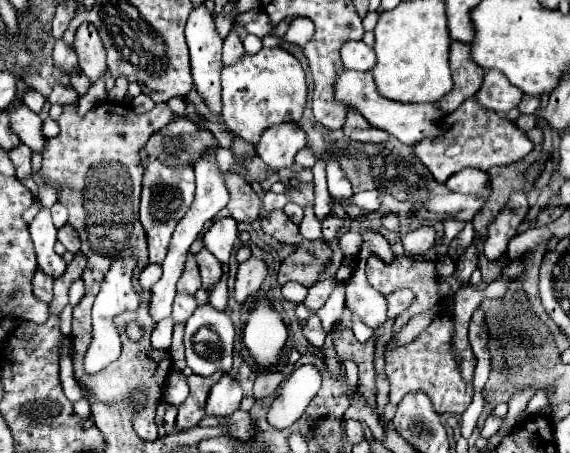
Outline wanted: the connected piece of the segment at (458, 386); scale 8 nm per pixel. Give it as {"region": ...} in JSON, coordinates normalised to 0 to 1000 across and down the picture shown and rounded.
{"region":[[[781,693],[770,706],[760,706],[725,755],[675,777],[675,821],[686,843],[686,870],[682,870],[686,892],[696,892],[718,865],[746,865],[770,914],[788,909],[805,918],[816,909],[816,901],[830,883],[830,852],[819,852],[809,839],[805,808],[788,777],[791,737],[795,737],[795,711],[791,698]]]}

